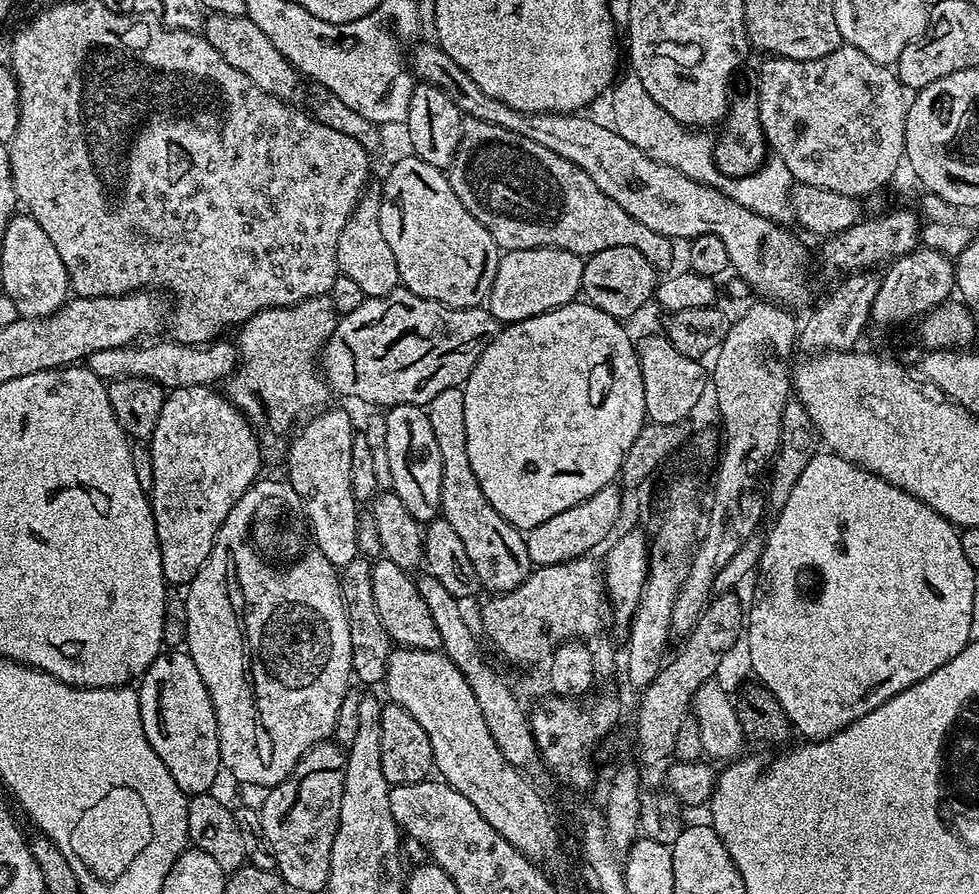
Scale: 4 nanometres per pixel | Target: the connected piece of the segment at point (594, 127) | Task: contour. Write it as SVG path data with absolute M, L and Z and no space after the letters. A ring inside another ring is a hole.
M435 42L420 44L413 52L411 50L410 71L417 81L430 86L438 86L438 90L442 90L442 94L446 94L446 98L450 98L450 102L454 102L454 106L458 106L461 116L478 122L490 122L490 126L502 126L502 130L510 130L510 134L522 134L522 138L530 138L530 142L538 142L538 146L546 146L546 150L554 150L554 154L558 154L558 158L566 158L566 162L574 162L574 166L583 170L592 179L594 186L598 186L598 190L602 190L602 194L614 198L614 202L618 202L618 206L622 206L622 210L626 210L626 214L630 214L635 220L642 222L642 226L652 226L655 232L667 236L673 241L690 242L695 236L714 234L718 238L722 238L728 256L737 256L740 252L748 252L752 256L810 256L806 245L798 237L791 236L784 229L783 223L768 220L766 217L750 211L746 206L731 200L727 191L721 190L719 187L699 184L694 178L686 178L686 174L674 170L674 166L666 166L662 162L642 154L642 150L638 150L638 146L630 146L630 142L626 142L626 138L622 138L622 134L618 134L616 129L607 123L604 123L605 125L599 124L598 121L584 116L588 114L519 112L506 106L504 102L498 102L496 98L490 98L490 94L486 94L482 90L482 86L478 86L478 82L474 82L474 78L470 78L470 74L466 74L466 70L462 70L462 66L458 66L458 62L454 62L454 58L450 58L450 54L443 52L439 44Z

